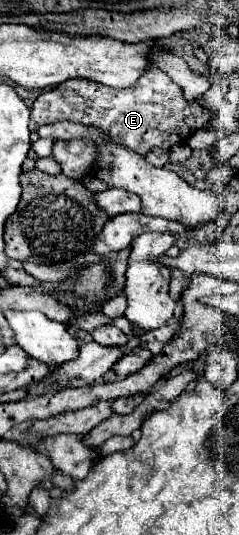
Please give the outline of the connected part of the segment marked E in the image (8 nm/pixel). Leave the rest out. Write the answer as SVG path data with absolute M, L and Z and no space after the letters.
M153 68L137 82L135 88L129 90L115 90L89 80L67 80L53 90L43 92L33 102L29 130L35 132L43 124L61 120L99 126L111 140L117 140L145 156L153 148L169 150L175 144L187 142L193 132L207 128L211 112L197 100L187 102L183 98L183 90L163 70Z

